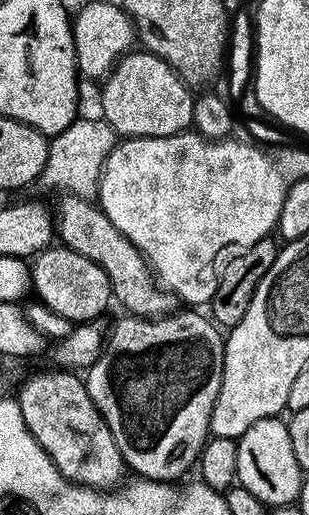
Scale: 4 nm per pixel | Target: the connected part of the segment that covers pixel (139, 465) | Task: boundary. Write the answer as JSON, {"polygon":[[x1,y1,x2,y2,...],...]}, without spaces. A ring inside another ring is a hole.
{"polygon":[[179,312,154,319,123,315,112,329,110,326,102,353,85,373,89,395,121,451,124,466,140,478,170,483,178,482,178,477,198,462,209,440,211,412,223,386,224,334,210,316,199,314,202,312]]}

